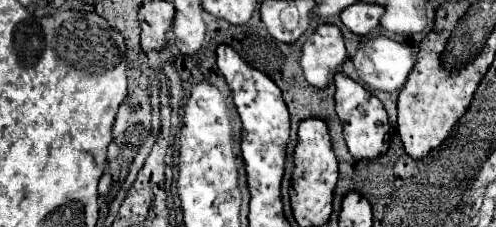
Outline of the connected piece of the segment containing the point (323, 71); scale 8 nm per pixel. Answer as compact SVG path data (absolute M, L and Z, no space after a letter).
M319 26L301 48L301 68L309 84L329 86L329 78L345 60L345 42L337 26Z

